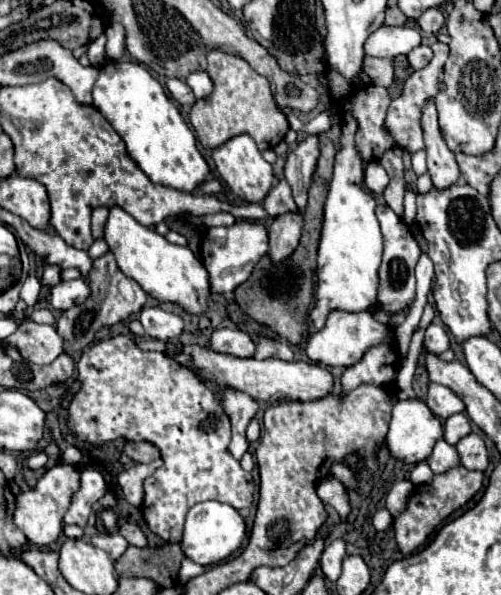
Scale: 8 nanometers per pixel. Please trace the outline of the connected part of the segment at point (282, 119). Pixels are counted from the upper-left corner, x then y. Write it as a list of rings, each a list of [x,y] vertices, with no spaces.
[[[224,51],[208,53],[206,73],[214,81],[214,93],[208,99],[198,99],[190,111],[190,123],[204,149],[216,149],[230,137],[242,133],[250,133],[260,151],[274,147],[284,139],[290,127],[286,115],[274,103],[266,77],[258,75],[242,57],[228,55]]]

